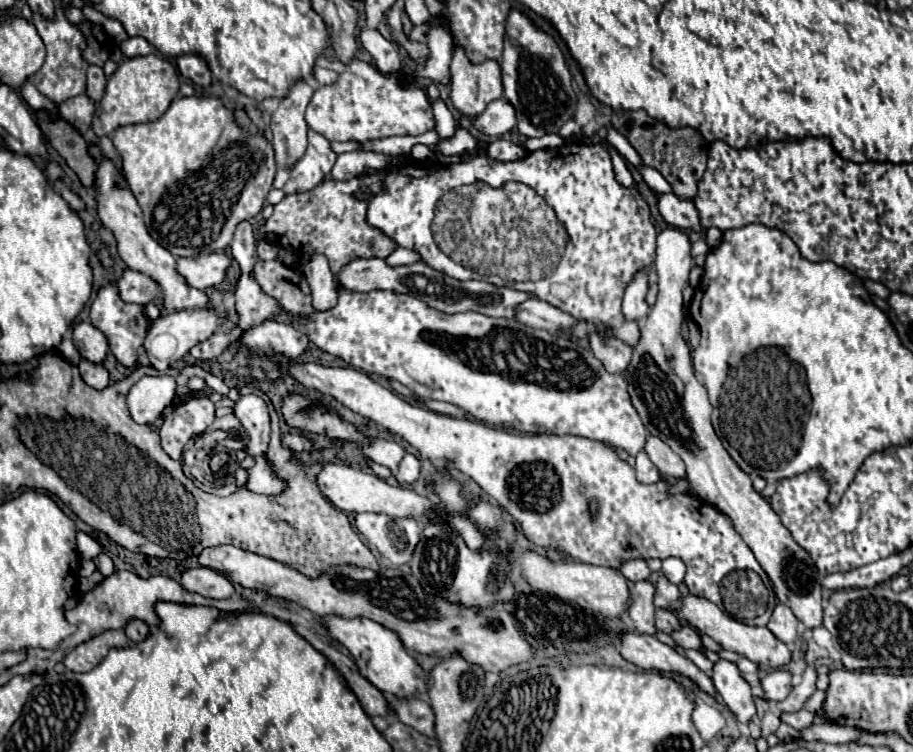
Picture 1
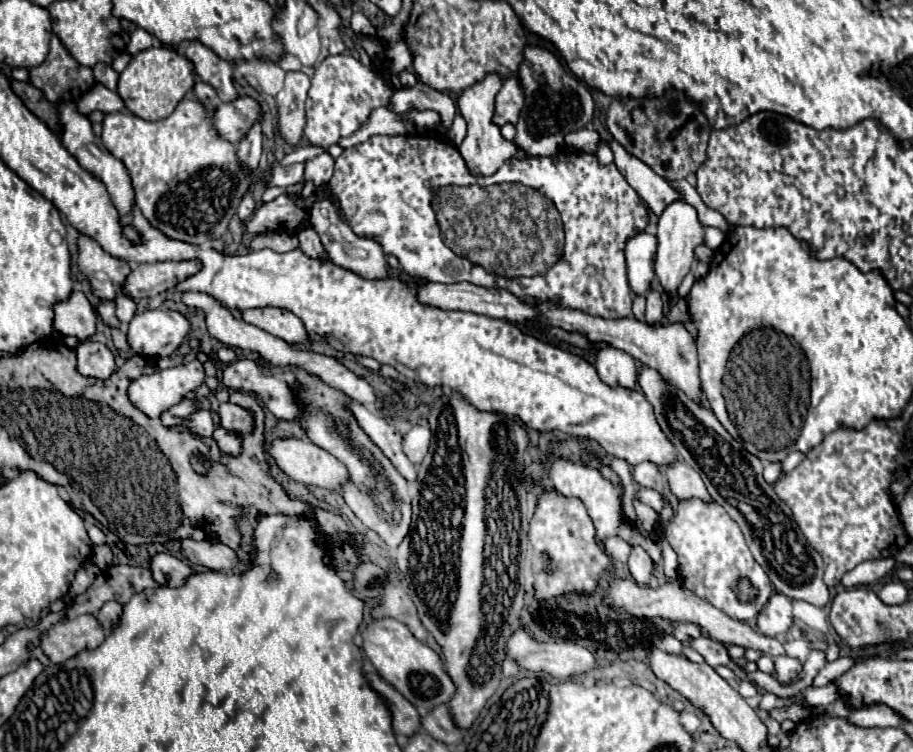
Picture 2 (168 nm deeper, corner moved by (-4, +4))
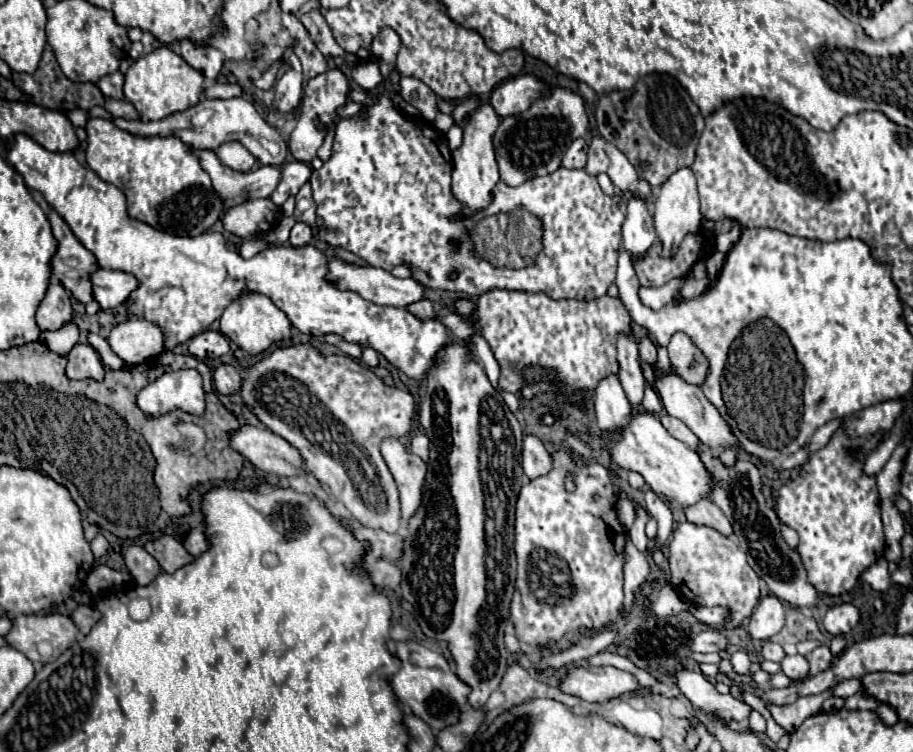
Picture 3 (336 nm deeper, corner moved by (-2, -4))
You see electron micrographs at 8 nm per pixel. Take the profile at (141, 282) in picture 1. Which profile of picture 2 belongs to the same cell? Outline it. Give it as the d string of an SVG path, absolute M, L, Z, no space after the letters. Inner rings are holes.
M79 235L77 269L87 277L95 297L113 299L121 291L121 281L129 275L131 265L105 253L95 239Z

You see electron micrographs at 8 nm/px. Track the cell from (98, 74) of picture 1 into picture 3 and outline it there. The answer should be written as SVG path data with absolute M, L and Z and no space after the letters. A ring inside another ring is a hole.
M119 71L101 77L101 79L97 81L97 87L101 89L101 93L103 93L105 97L123 99L123 75L121 75Z

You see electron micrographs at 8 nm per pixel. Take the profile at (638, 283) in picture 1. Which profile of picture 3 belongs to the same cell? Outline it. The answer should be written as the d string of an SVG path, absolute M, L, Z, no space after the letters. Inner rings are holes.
M631 197L627 203L627 219L623 223L623 249L631 255L631 261L635 261L635 257L645 257L655 241L657 235L647 203Z

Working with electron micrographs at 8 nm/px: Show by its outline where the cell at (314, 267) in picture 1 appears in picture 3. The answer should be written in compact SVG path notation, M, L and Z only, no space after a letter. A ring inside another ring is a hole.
M295 223L295 227L291 229L291 237L289 237L289 243L293 247L303 247L303 245L309 245L313 239L313 233L311 233L311 227L305 225L305 223Z

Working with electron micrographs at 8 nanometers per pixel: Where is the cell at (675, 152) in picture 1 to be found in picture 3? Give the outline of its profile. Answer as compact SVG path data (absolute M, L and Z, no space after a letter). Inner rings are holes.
M659 73L639 79L639 83L635 83L635 87L629 91L613 91L609 95L601 95L595 109L595 119L597 119L599 133L609 143L613 143L621 153L627 155L631 165L637 169L639 177L647 179L651 187L663 185L663 181L667 181L667 177L671 177L675 169L693 165L699 137L705 125L699 107L691 101L689 93L677 83L677 79L673 79L671 75L659 75Z

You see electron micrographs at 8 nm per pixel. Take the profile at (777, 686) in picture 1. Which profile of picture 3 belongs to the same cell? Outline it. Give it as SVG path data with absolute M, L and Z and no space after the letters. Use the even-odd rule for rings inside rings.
M793 655L793 657L785 657L781 661L781 671L795 681L803 681L809 673L809 663L803 655Z

